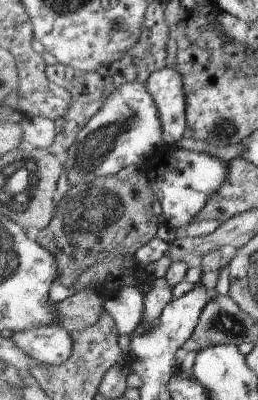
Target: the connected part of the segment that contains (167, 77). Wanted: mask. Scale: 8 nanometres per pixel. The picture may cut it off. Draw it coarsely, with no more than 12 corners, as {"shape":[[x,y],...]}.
{"shape":[[165,68],[146,86],[159,106],[165,144],[187,126],[184,74]]}

